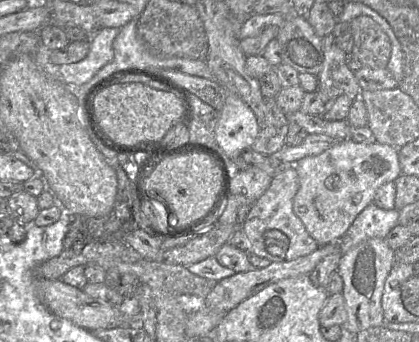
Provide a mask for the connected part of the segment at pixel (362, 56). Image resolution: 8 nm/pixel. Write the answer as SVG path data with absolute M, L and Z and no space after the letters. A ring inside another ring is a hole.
M358 16L350 21L353 35L351 55L362 66L384 69L389 63L392 46L380 25L369 16Z

